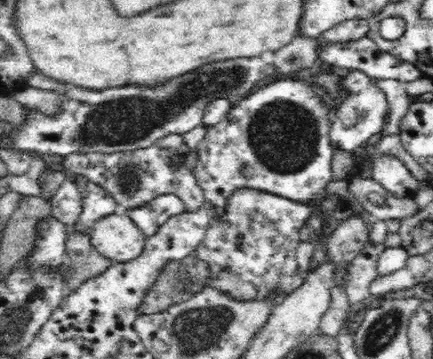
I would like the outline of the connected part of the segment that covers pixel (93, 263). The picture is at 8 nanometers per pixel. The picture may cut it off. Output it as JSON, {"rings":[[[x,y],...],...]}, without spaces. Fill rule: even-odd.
{"rings":[[[70,227],[65,247],[70,255],[70,260],[66,262],[72,267],[72,271],[67,277],[67,292],[80,287],[80,284],[84,283],[84,279],[90,279],[92,275],[104,273],[108,269],[108,265],[113,264],[94,248],[90,233],[80,232],[80,229]]]}

